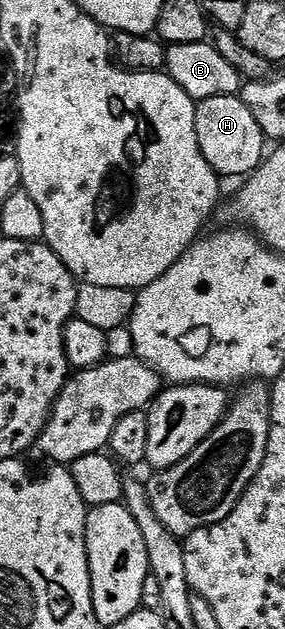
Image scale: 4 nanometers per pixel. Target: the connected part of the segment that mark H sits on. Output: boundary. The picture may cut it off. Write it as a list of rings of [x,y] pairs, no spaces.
[[[237,95],[198,101],[195,135],[199,135],[199,147],[207,163],[222,178],[248,178],[250,173],[260,167],[267,153],[265,133],[259,127],[259,123],[255,123],[255,115],[251,115],[247,103],[243,103]]]

